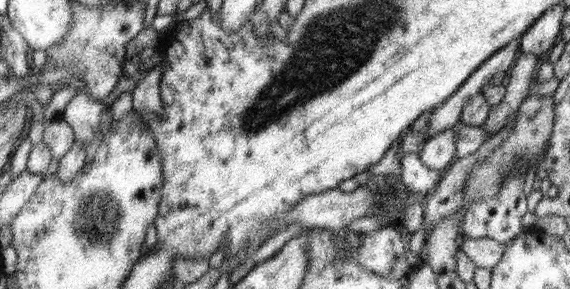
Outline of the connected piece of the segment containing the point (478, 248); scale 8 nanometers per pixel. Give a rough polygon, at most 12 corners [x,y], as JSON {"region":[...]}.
{"region":[[461,236],[459,250],[476,268],[490,270],[502,260],[504,245]]}

